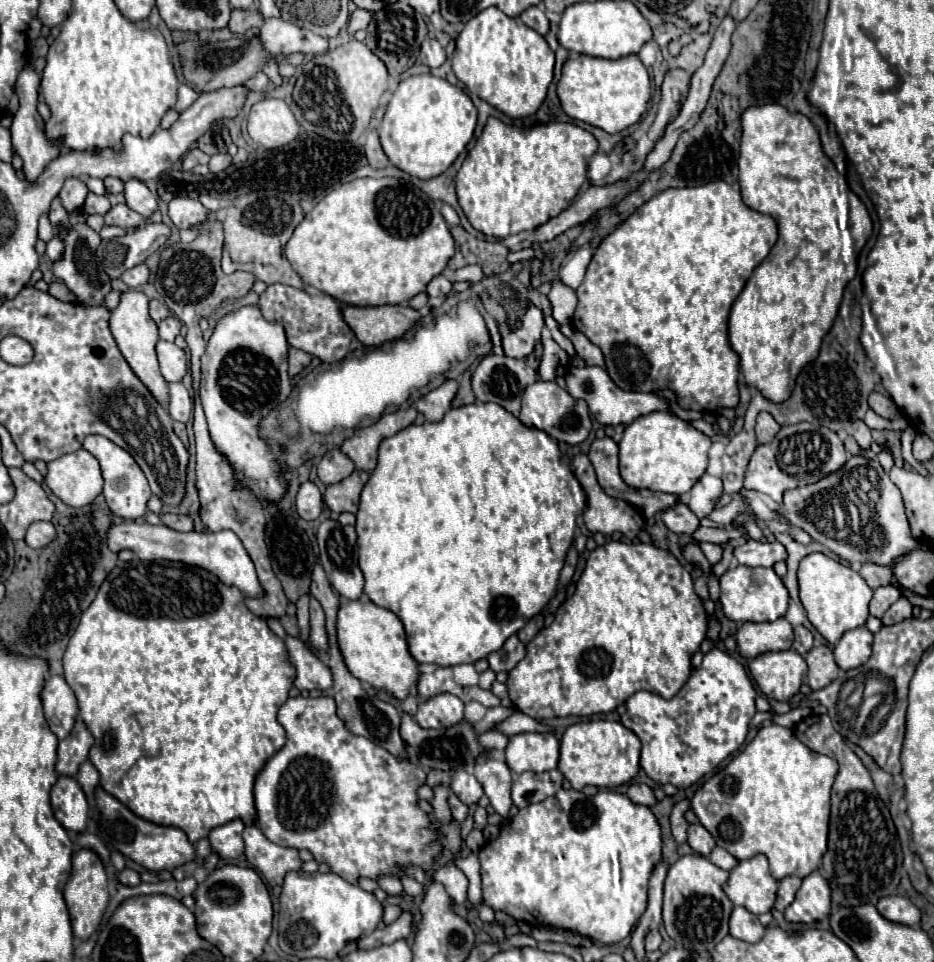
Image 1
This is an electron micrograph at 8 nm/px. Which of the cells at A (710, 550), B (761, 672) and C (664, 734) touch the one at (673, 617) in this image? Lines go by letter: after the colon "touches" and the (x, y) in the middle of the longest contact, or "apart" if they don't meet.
A: apart
B: apart
C: touches (661, 695)

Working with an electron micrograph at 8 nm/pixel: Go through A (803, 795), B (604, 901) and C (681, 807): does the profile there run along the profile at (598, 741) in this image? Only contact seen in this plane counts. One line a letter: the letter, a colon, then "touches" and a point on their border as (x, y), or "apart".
A: apart
B: touches (609, 788)
C: apart

